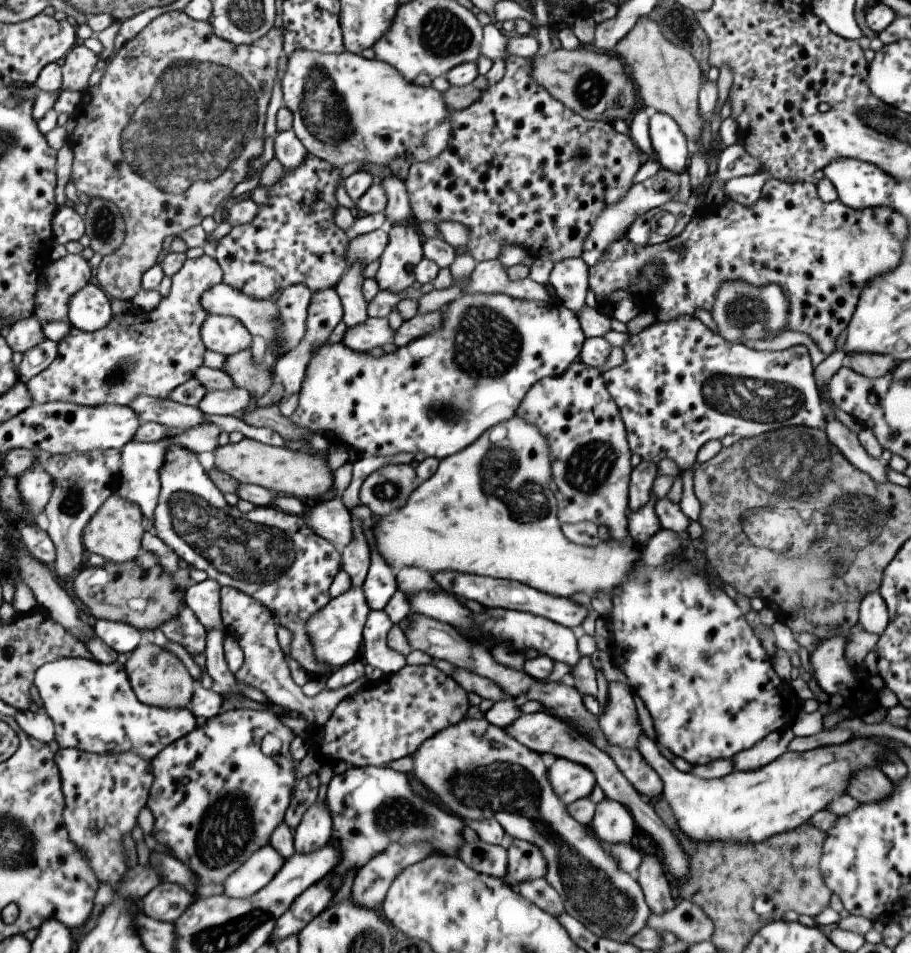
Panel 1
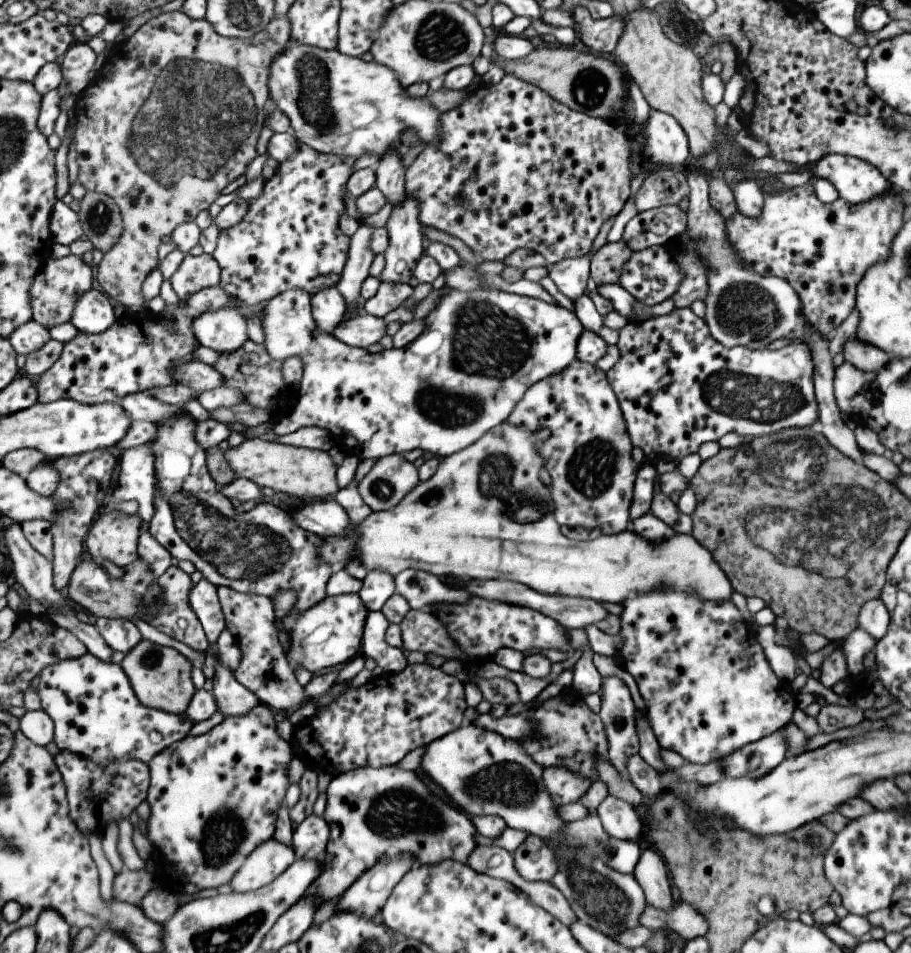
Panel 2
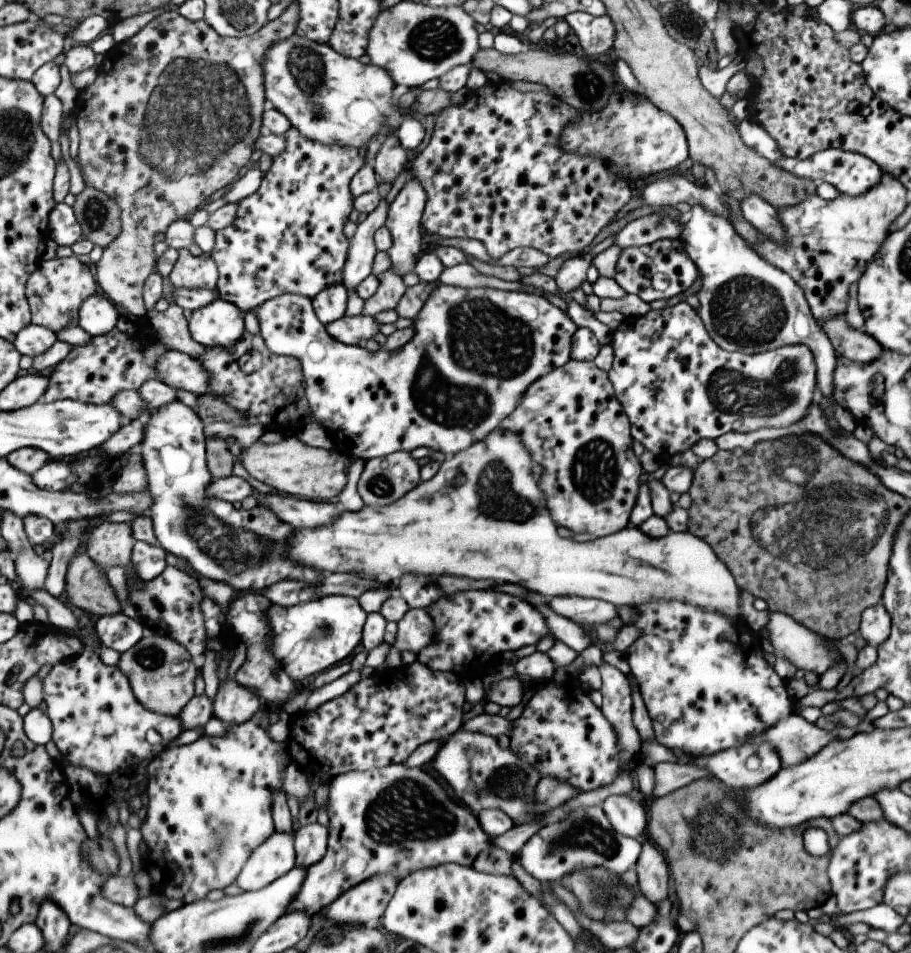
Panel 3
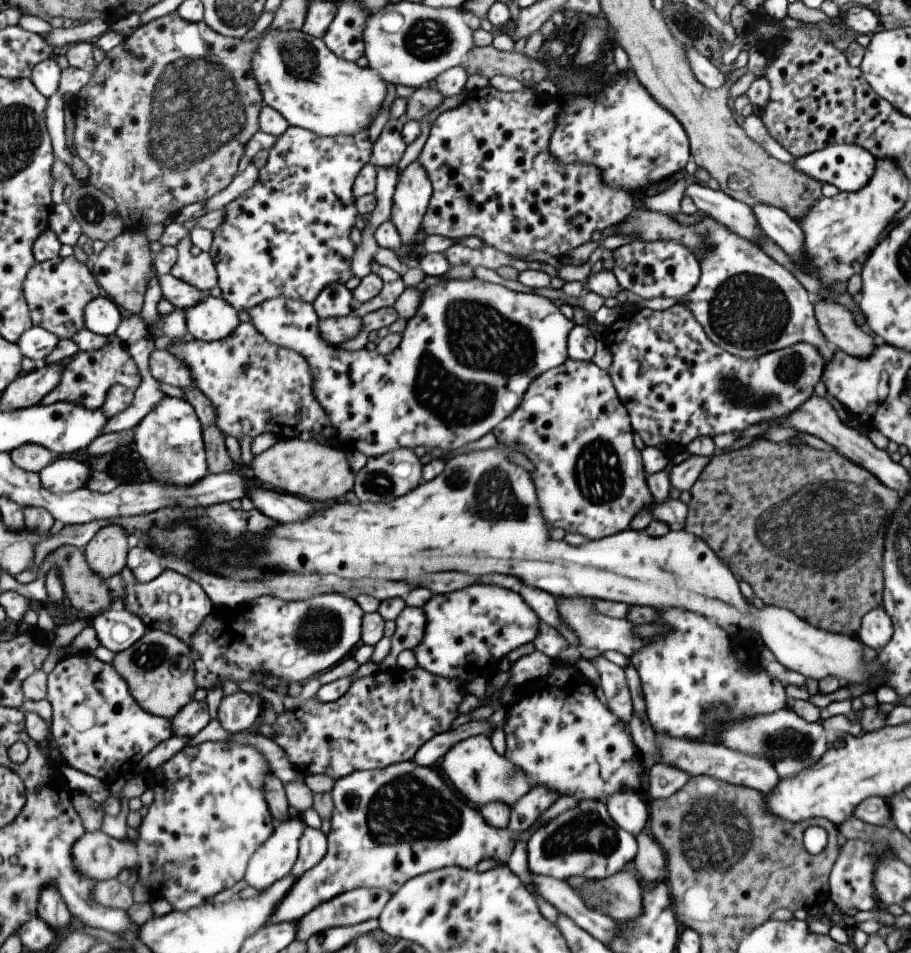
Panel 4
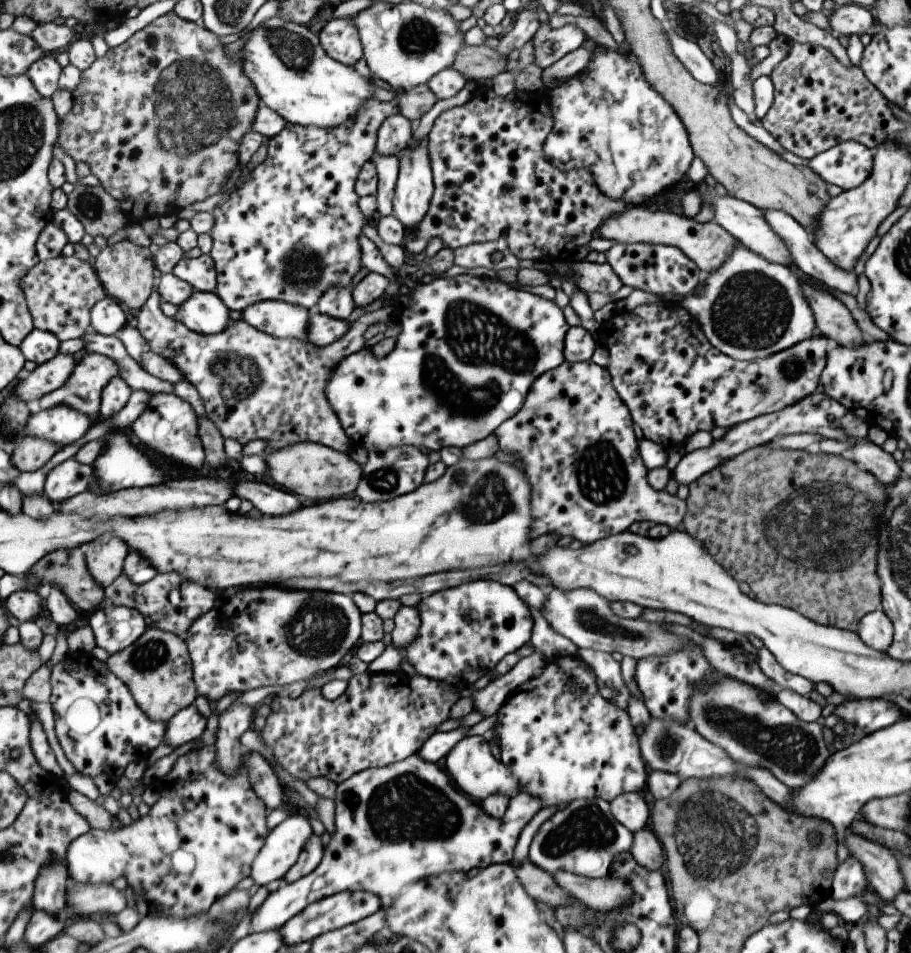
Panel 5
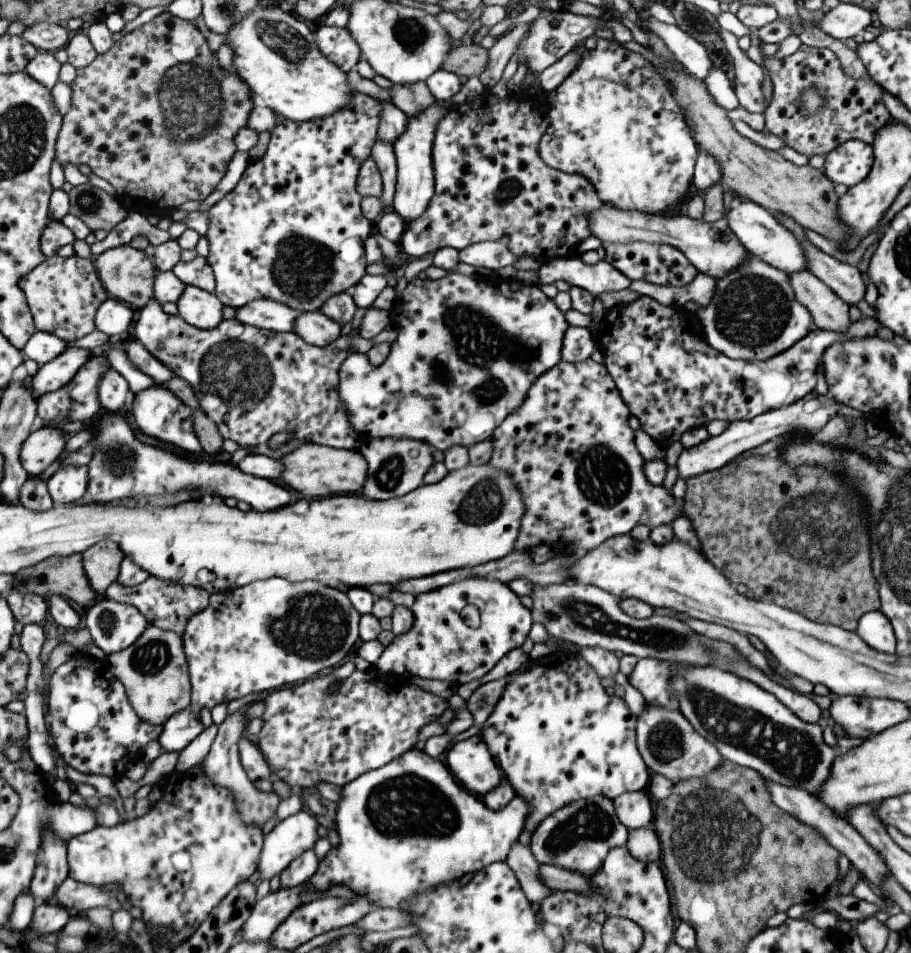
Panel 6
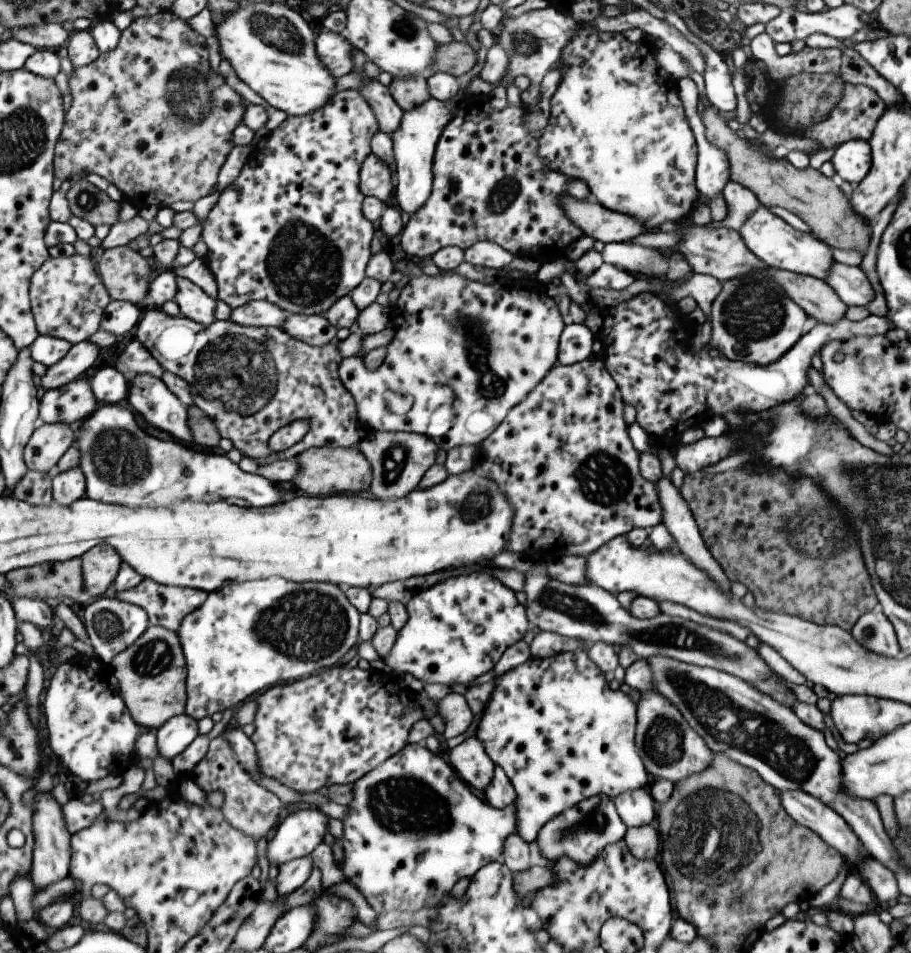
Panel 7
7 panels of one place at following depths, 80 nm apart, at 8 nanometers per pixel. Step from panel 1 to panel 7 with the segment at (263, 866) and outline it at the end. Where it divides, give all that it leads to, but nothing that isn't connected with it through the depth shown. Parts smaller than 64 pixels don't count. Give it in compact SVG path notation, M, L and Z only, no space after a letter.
M315 806L291 812L271 832L266 859L276 866L306 857L327 835L329 818Z

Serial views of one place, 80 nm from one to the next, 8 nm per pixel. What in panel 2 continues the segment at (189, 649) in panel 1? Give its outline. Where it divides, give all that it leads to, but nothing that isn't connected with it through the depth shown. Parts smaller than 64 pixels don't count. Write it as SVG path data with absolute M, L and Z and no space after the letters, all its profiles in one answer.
M172 564L161 576L157 577L157 583L161 586L161 598L159 598L161 604L155 606L155 610L151 610L143 618L143 621L169 638L185 644L191 650L205 653L209 647L207 638L205 638L201 624L197 621L189 602L187 602L189 590L194 586L191 583L190 576L179 570L175 564Z

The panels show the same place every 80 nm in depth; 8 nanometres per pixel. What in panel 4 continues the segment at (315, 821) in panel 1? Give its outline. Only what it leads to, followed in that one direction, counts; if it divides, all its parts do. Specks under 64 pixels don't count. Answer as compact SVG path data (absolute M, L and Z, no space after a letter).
M303 828L303 834L299 838L298 854L293 867L291 868L291 876L297 879L302 876L307 870L315 867L325 856L326 852L326 835L321 830Z

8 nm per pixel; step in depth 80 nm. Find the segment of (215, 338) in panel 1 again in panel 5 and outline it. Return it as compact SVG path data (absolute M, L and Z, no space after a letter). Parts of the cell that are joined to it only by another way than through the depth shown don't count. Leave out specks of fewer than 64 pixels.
M193 291L177 308L178 320L204 335L217 334L229 320L229 309L214 292Z

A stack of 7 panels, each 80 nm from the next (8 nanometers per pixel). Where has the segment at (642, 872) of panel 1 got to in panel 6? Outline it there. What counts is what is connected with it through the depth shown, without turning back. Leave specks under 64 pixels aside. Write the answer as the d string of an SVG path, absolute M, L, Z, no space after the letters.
M648 827L629 829L624 845L635 860L659 863L660 844L653 829Z

